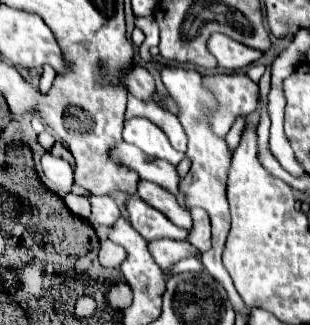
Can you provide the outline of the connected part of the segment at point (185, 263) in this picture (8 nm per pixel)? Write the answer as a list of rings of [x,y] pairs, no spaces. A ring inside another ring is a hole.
[[[187,258],[187,260],[181,260],[179,264],[175,264],[175,266],[171,268],[171,272],[173,272],[173,274],[185,272],[185,270],[187,270],[187,272],[189,272],[189,270],[191,270],[191,272],[199,272],[201,268],[203,268],[203,266],[201,266],[201,262],[199,262],[197,258]]]

